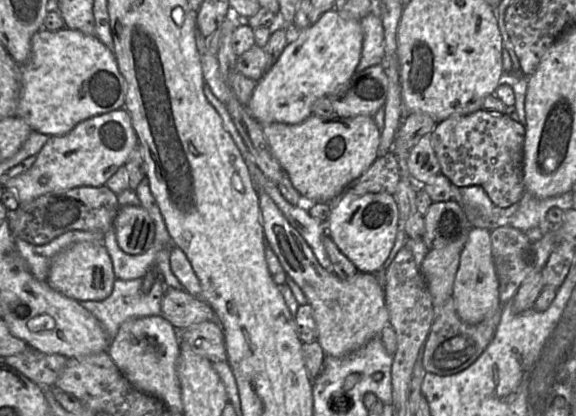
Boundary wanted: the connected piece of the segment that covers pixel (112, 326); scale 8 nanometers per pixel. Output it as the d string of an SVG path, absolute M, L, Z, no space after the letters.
M116 278L113 291L106 299L79 302L98 319L110 341L128 319L162 315L161 299L166 287L165 282L157 279L146 294L141 291L142 283L143 278L132 280Z

